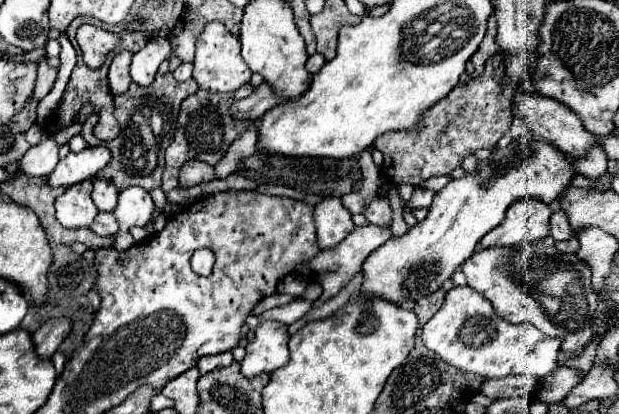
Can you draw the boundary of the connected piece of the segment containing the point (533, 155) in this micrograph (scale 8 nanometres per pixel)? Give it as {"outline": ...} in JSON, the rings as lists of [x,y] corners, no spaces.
{"outline":[[[522,136],[510,142],[506,148],[494,150],[488,160],[478,160],[478,168],[474,172],[466,174],[464,178],[450,180],[442,190],[438,190],[428,208],[428,216],[422,222],[412,226],[402,236],[392,236],[382,248],[374,250],[374,254],[366,258],[362,266],[366,280],[360,292],[374,294],[396,304],[402,304],[408,298],[420,300],[422,296],[436,292],[452,276],[452,272],[472,256],[476,242],[504,220],[504,214],[512,202],[522,196],[538,196],[542,202],[550,204],[560,196],[560,192],[570,184],[574,176],[576,172],[574,168],[570,168],[566,154],[562,154],[554,144],[548,144],[544,140]]]}

